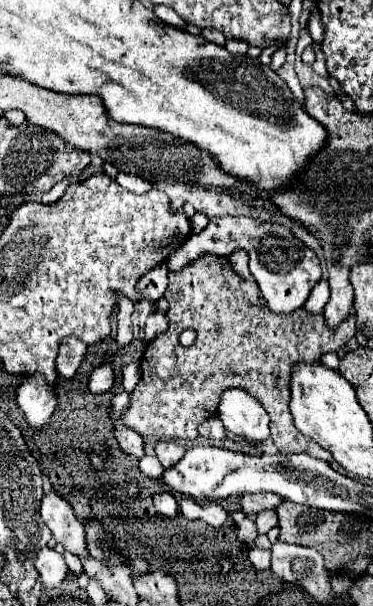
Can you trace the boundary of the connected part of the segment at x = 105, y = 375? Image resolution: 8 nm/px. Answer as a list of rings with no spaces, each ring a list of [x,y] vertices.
[[[101,365],[93,369],[88,379],[88,389],[91,393],[107,393],[113,387],[113,369],[109,365]]]

